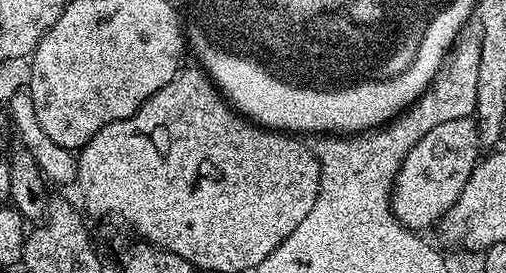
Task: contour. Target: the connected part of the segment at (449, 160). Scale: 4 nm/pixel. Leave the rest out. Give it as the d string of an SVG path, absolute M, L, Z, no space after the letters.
M472 118L438 124L438 128L426 132L406 156L392 185L392 215L407 230L424 232L427 226L435 227L441 216L456 203L462 188L466 188L466 180L470 180L481 157L480 133Z

